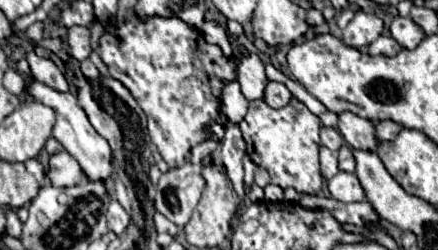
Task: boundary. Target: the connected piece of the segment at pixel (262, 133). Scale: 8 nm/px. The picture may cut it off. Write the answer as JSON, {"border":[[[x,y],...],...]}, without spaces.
{"border":[[[291,97],[289,105],[281,109],[273,109],[265,105],[265,101],[251,101],[247,115],[239,123],[243,131],[243,139],[247,143],[247,155],[253,163],[265,167],[271,175],[271,183],[279,187],[293,187],[299,193],[315,195],[323,177],[319,171],[319,129],[321,121],[313,115],[299,99]]]}

